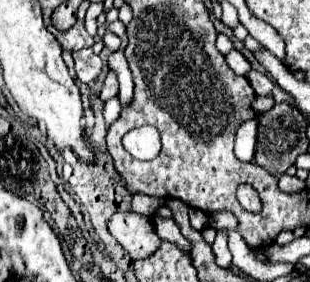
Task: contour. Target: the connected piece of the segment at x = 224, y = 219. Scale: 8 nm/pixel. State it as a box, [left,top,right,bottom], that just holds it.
[210,211,238,231]

